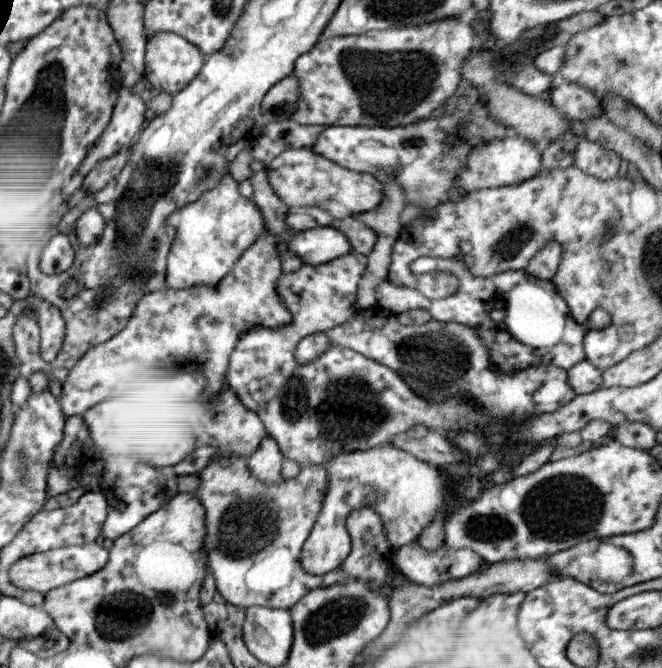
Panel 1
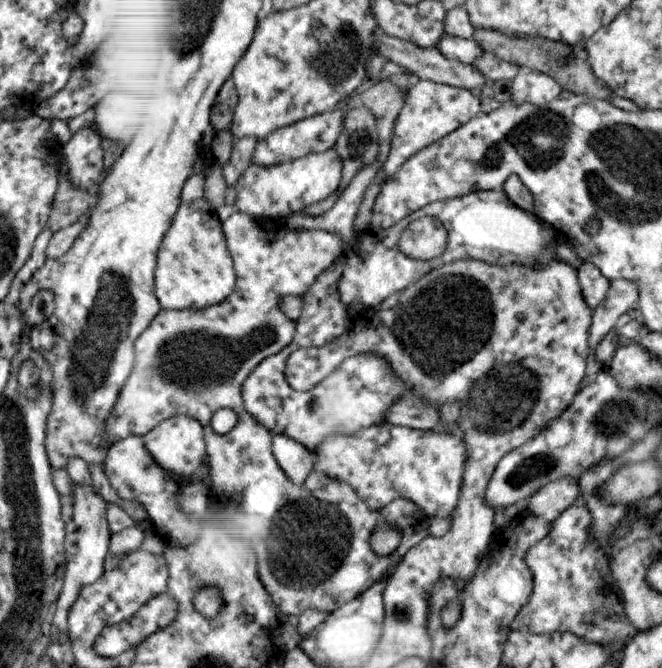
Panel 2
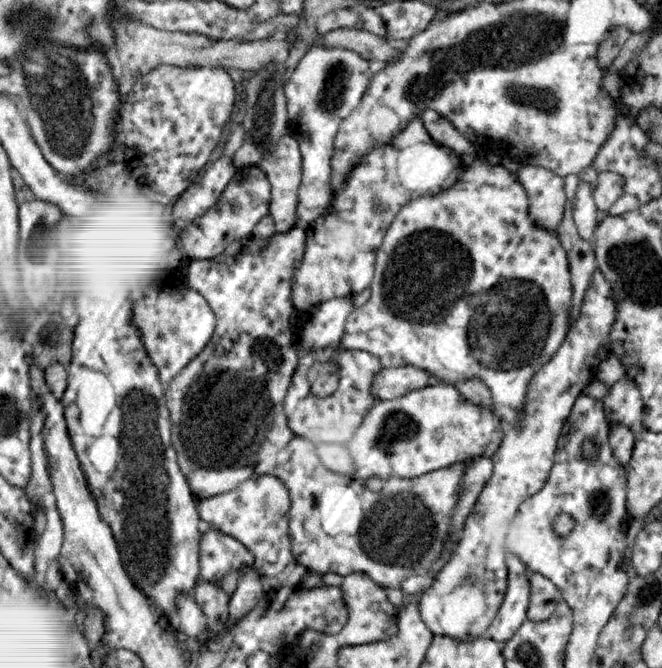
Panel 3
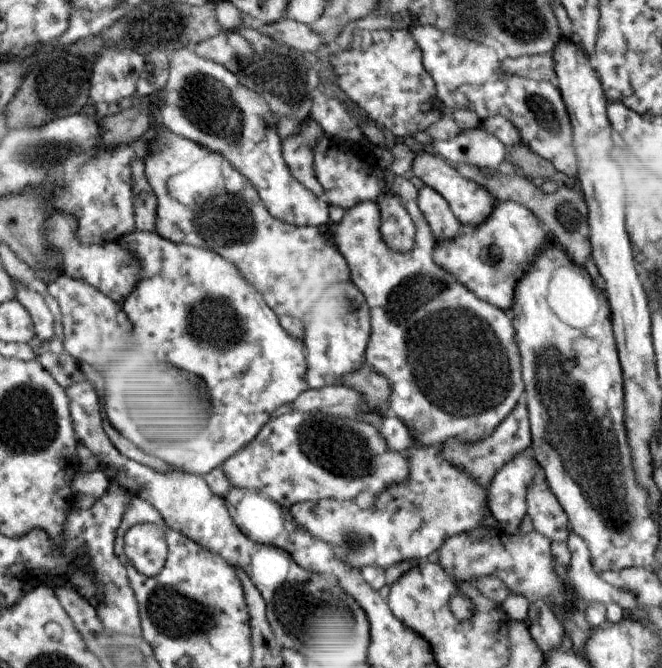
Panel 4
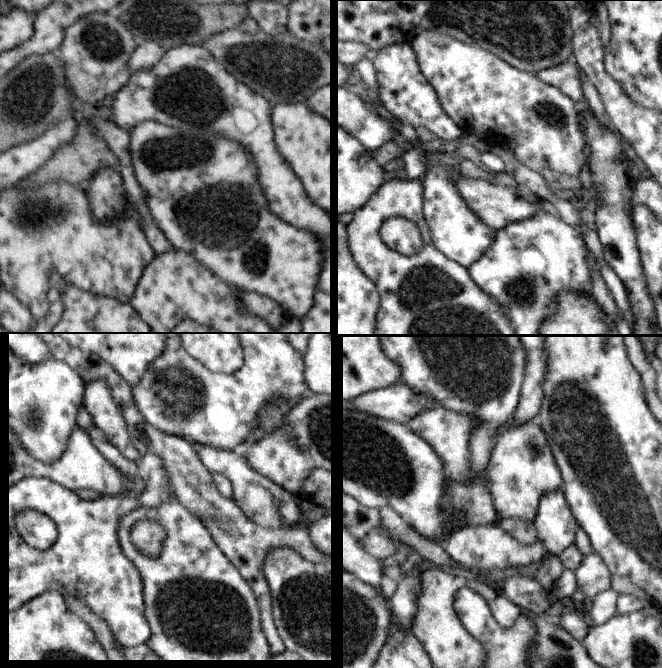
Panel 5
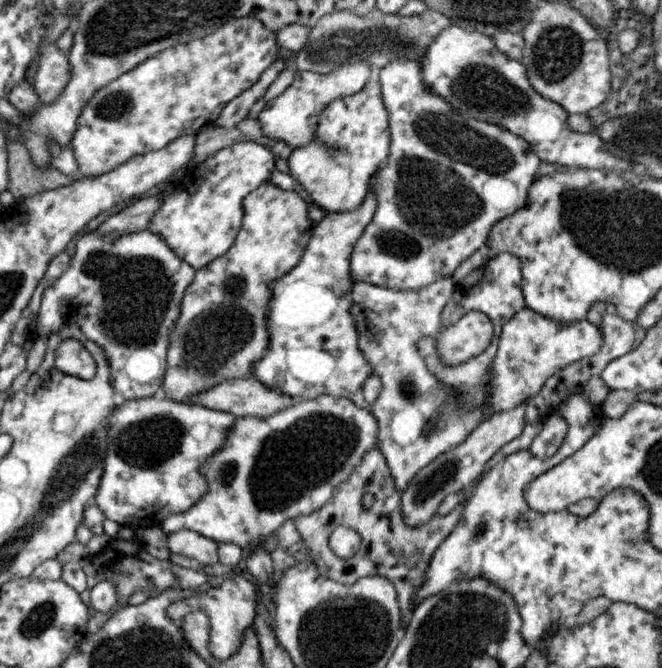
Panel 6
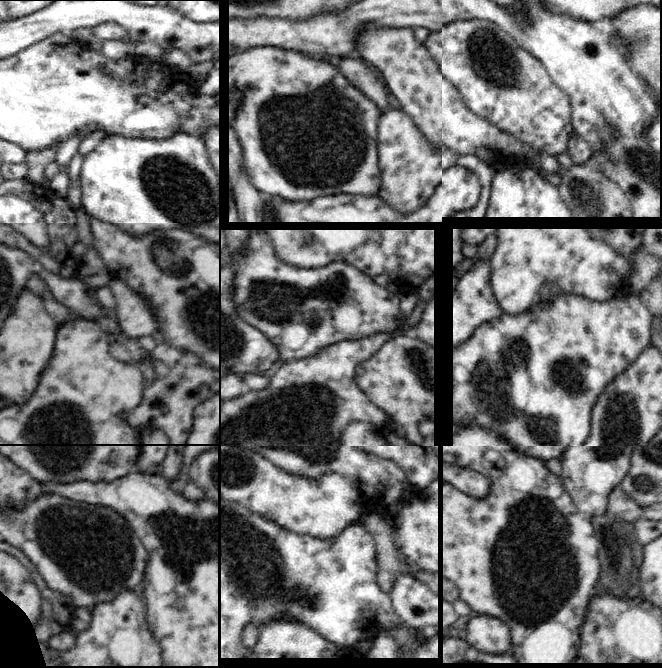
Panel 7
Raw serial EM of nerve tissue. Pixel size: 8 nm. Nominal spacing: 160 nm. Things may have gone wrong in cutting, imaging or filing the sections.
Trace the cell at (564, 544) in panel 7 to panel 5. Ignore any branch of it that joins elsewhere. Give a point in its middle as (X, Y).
(40, 230)

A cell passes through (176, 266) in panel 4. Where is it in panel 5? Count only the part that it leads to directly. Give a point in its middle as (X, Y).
(177, 395)

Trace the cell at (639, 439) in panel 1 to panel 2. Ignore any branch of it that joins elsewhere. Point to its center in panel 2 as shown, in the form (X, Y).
(581, 157)

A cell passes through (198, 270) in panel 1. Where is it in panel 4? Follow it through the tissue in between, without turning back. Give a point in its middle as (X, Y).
(489, 258)

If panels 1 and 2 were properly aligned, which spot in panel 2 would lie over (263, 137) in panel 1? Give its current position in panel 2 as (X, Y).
(226, 159)

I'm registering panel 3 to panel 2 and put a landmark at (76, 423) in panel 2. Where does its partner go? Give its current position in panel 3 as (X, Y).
(150, 526)

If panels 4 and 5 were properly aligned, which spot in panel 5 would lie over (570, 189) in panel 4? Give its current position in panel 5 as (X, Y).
(581, 200)

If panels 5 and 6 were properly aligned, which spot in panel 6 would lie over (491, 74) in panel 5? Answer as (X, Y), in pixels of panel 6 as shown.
(174, 71)

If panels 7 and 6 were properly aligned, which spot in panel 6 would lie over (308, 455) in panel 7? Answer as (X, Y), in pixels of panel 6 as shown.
(463, 395)

